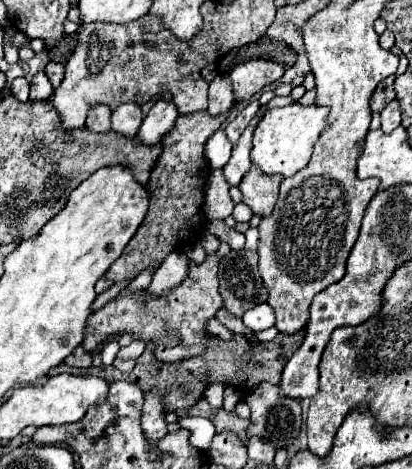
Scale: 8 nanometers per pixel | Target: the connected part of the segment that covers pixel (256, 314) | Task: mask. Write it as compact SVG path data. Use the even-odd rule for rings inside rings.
M257 304L255 308L251 308L249 312L243 314L243 324L249 326L253 332L259 332L259 330L271 328L275 324L275 314L269 304Z

